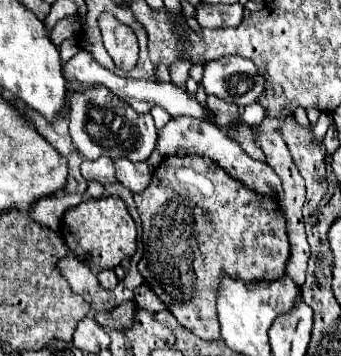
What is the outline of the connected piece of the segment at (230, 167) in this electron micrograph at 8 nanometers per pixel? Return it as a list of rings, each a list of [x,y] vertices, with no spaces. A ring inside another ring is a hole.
[[[190,116],[172,118],[170,123],[158,133],[158,151],[160,151],[162,157],[191,154],[212,157],[214,163],[218,163],[226,173],[230,173],[230,177],[234,177],[236,181],[240,181],[248,189],[252,189],[256,193],[270,195],[270,197],[276,197],[278,195],[278,199],[284,197],[282,181],[278,179],[278,175],[264,161],[256,161],[256,159],[246,157],[232,141],[228,141],[228,137],[224,137],[220,133],[220,129],[216,125],[208,125],[208,121],[202,121],[202,119]]]

